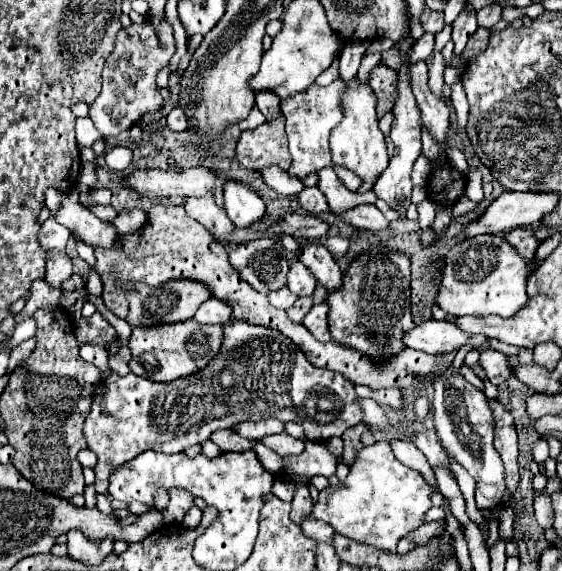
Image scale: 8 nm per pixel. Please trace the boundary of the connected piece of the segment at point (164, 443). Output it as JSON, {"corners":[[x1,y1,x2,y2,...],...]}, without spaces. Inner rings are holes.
{"corners":[[233,320,223,328,223,348,219,356,215,356,207,368,193,372,193,376,153,382,135,374,119,376,111,372,111,376,103,380,83,428,89,450,99,458,95,466,97,492,105,492,109,476,119,464,145,450,179,454,191,444,203,444,215,430,231,430,245,420,277,418,281,422,297,422,303,426,305,438,313,442,327,442,329,438,341,436,347,428,363,420,355,384,339,372,313,366,287,336,273,328,247,324,245,320],[259,360,263,360,263,368,259,368],[271,368,283,372,283,396,287,396,287,404,263,400,263,392,255,388,259,376,271,376],[239,388,247,392,247,400,235,396],[251,388,255,388,255,392,251,392],[219,396,231,396,231,404,227,404,231,412,227,412,227,416,211,416,211,404,219,404],[303,402,307,408,303,408]]}

